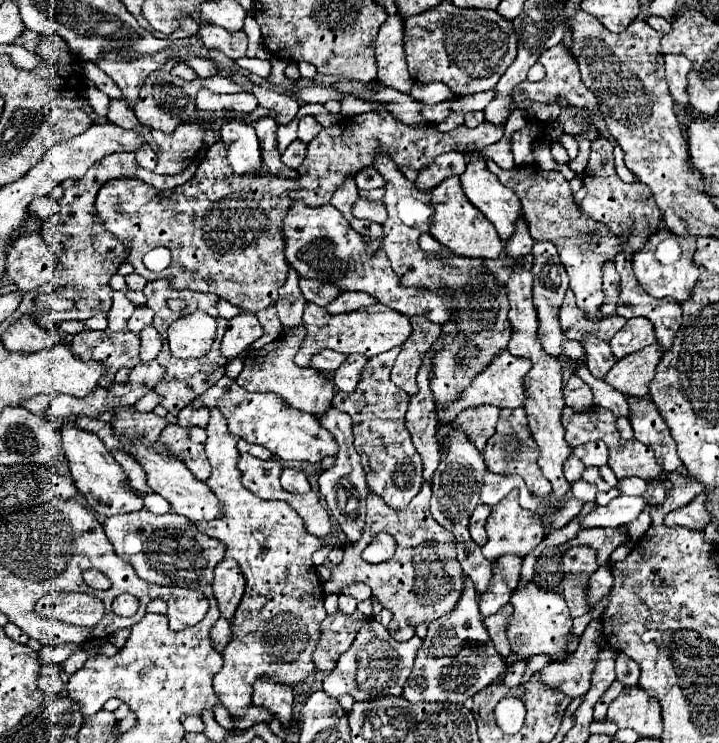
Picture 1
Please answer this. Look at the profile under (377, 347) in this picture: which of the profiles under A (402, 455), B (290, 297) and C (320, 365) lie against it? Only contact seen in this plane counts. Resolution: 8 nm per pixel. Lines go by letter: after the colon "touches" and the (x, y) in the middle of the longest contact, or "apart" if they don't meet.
A: touches (385, 351)
B: touches (303, 311)
C: touches (327, 348)

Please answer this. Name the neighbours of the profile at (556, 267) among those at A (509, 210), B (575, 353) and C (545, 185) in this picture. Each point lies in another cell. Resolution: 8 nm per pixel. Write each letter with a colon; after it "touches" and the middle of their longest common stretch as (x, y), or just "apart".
A: apart
B: touches (562, 349)
C: touches (559, 258)

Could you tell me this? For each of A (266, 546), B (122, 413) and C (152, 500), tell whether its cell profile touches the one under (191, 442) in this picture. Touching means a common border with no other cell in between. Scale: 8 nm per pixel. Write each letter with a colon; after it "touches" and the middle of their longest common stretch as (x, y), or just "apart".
A: touches (206, 454)
B: touches (161, 432)
C: apart

